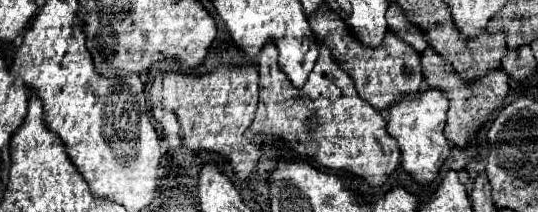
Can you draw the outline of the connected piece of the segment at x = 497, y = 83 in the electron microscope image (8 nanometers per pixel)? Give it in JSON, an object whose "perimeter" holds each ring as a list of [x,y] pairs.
{"perimeter":[[[426,47],[426,51],[422,53],[422,73],[428,85],[442,89],[450,97],[450,109],[448,109],[444,135],[450,143],[460,145],[460,147],[474,143],[474,133],[478,131],[478,127],[492,115],[494,109],[502,107],[502,101],[508,93],[508,75],[504,73],[504,69],[492,69],[488,75],[478,77],[474,81],[462,81],[458,73],[454,73],[452,67],[446,65],[446,61],[442,61],[438,53],[434,53],[434,49],[430,47]]]}

